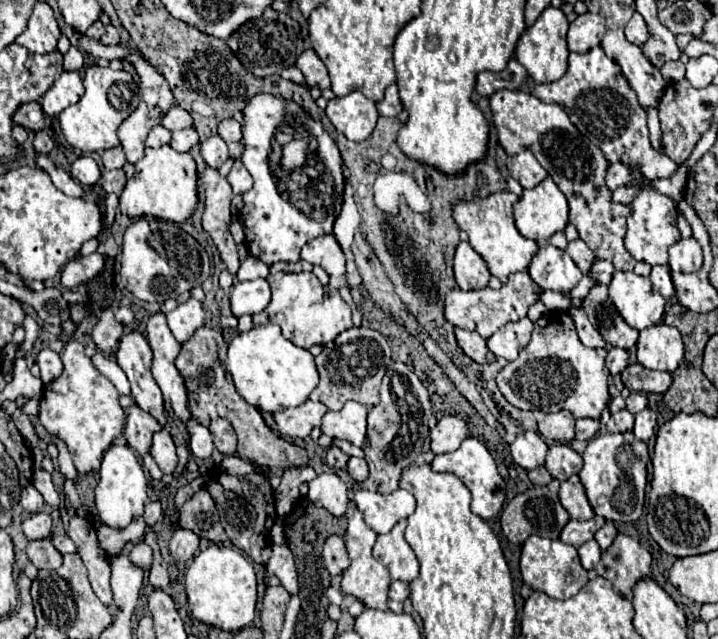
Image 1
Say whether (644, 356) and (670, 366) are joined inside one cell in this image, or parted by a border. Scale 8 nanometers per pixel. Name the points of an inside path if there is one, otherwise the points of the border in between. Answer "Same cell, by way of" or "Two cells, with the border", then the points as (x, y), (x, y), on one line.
Same cell, by way of (669, 358)

